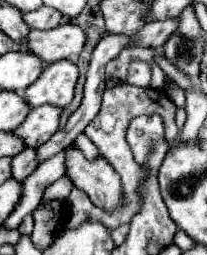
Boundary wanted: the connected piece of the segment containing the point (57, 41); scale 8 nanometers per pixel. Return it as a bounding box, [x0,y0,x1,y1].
[28,24,86,64]

